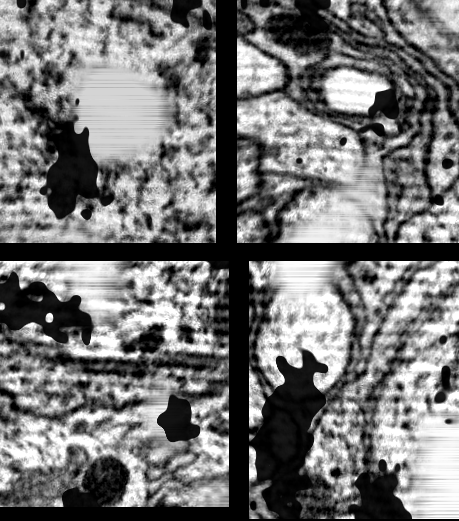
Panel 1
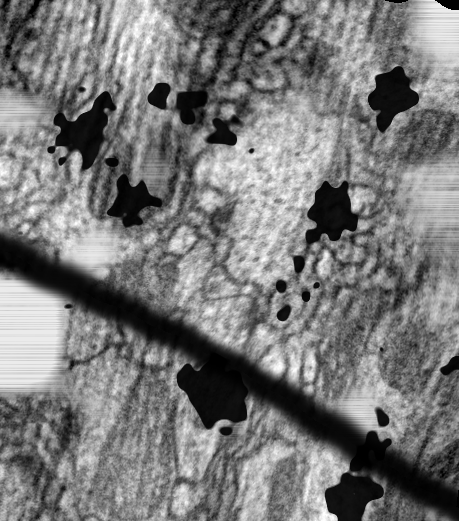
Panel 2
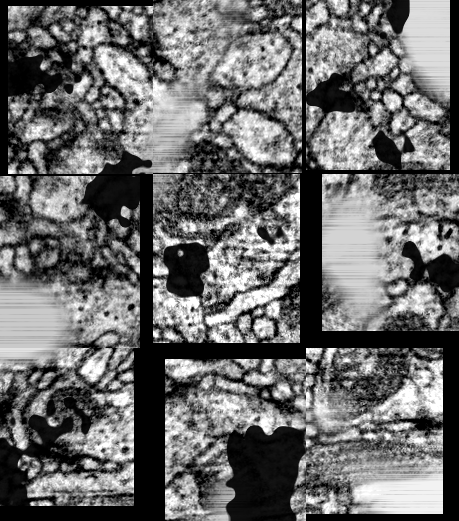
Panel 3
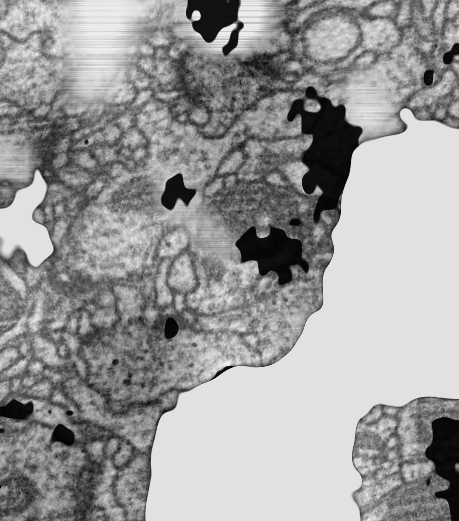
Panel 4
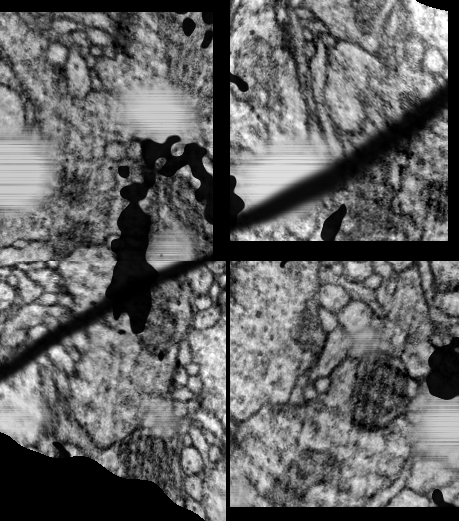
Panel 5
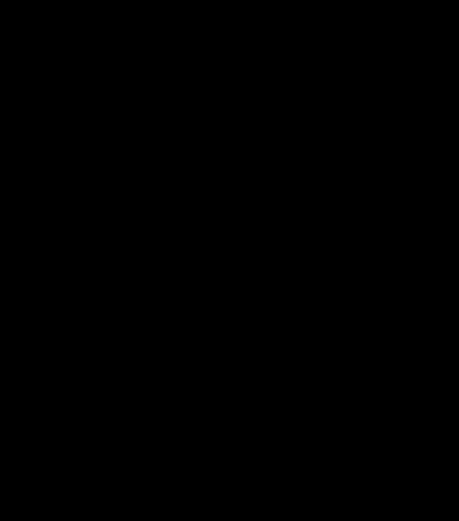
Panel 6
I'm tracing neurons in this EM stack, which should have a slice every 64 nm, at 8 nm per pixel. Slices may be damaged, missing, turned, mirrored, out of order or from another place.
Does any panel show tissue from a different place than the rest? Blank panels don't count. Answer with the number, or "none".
1

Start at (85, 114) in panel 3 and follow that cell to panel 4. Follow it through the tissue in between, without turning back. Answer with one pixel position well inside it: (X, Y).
(107, 154)

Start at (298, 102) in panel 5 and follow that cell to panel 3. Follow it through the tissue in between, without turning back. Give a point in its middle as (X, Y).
(386, 250)

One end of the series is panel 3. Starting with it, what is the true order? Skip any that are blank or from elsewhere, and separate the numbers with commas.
3, 4, 2, 5

